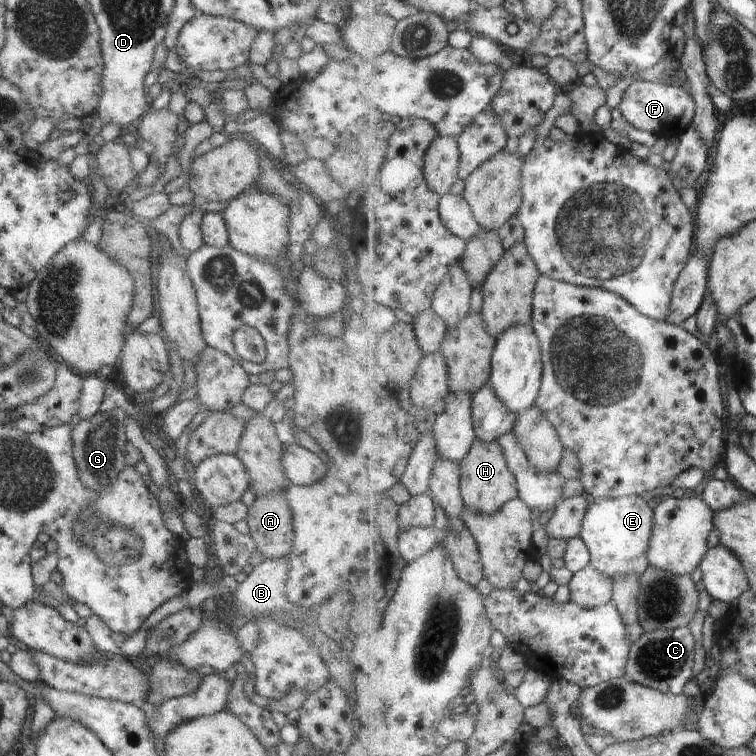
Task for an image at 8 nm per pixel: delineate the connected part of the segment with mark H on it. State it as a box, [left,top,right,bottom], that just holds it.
[462,440,520,514]

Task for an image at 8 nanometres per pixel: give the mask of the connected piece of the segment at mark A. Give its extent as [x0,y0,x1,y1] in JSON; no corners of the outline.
[248,493,295,559]

